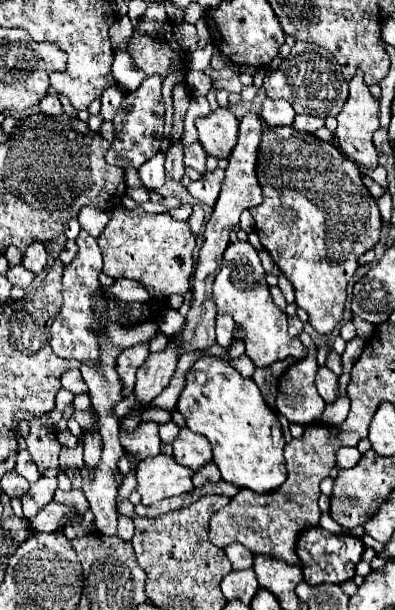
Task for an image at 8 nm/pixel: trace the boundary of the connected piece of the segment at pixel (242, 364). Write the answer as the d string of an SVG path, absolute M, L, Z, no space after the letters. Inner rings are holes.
M224 354L222 356L222 360L226 360L228 364L232 364L244 378L252 378L252 374L254 374L254 370L256 370L256 366L254 366L254 362L250 360L250 358L246 358L246 354L244 356L240 356L238 360L232 360L228 354Z

